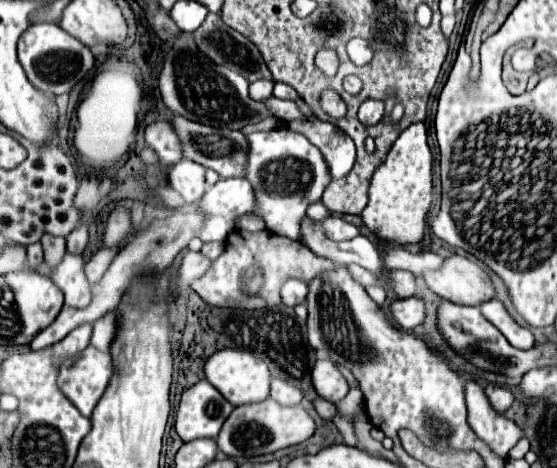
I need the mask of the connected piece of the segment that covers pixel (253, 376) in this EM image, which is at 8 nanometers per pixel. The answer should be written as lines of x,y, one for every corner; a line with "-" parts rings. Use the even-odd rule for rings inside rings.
223,348
215,352
207,362
205,362
205,376
213,386
221,392
224,398
233,406
239,404
251,404
251,402
261,402
269,396
269,384
271,384
271,374
269,368
263,360
255,358
251,352
241,350
241,348

